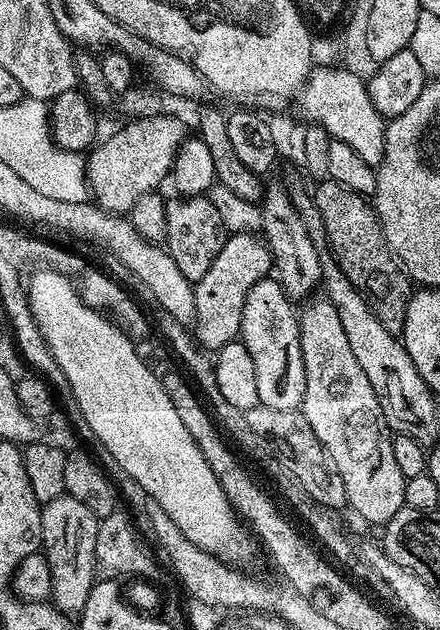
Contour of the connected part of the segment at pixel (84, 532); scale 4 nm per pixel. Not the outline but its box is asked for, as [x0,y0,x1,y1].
[41,495,99,613]

